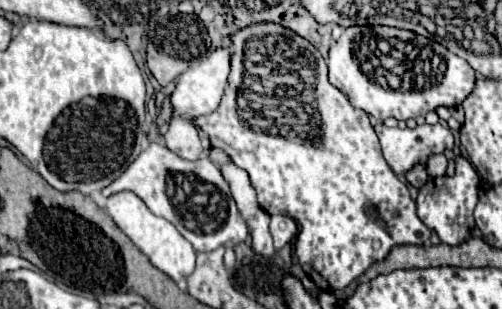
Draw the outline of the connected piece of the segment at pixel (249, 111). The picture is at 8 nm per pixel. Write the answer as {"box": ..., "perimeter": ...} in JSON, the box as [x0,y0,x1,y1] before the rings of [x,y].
{"box":[194,24,430,292],"perimeter":[[[254,24],[254,26],[248,26],[248,30],[244,30],[240,34],[236,32],[232,38],[234,38],[236,48],[232,54],[232,72],[230,72],[230,82],[226,86],[224,98],[222,98],[220,106],[210,116],[194,118],[194,124],[206,136],[210,136],[212,144],[226,150],[226,154],[232,158],[232,162],[236,166],[244,168],[250,174],[252,186],[256,188],[256,194],[258,194],[258,204],[268,214],[280,212],[280,214],[288,214],[290,218],[296,220],[296,224],[298,224],[296,256],[298,256],[304,272],[316,282],[316,286],[320,290],[330,290],[330,292],[340,290],[340,288],[348,286],[354,278],[358,278],[370,264],[374,264],[376,260],[382,260],[394,244],[428,244],[428,238],[430,238],[428,226],[418,218],[416,204],[410,198],[406,184],[386,164],[380,144],[378,144],[378,136],[372,130],[372,124],[368,120],[368,114],[364,110],[356,110],[350,104],[350,100],[328,82],[328,66],[326,66],[326,60],[322,58],[322,54],[310,42],[306,42],[302,36],[282,28],[278,24]]]}

